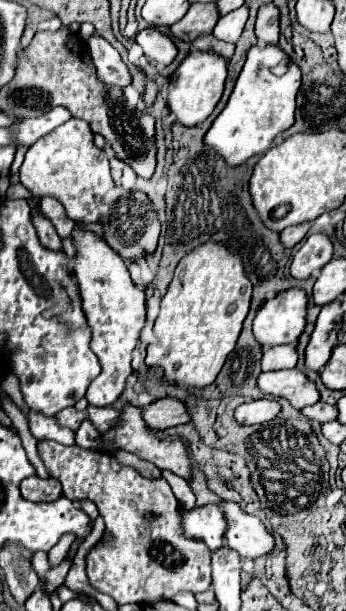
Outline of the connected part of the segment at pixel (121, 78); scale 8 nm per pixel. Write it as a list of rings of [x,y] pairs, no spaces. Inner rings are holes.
[[[92,34],[90,38],[84,40],[88,44],[94,66],[98,70],[98,78],[106,86],[128,86],[130,84],[130,72],[126,64],[120,60],[120,54],[100,36]]]

